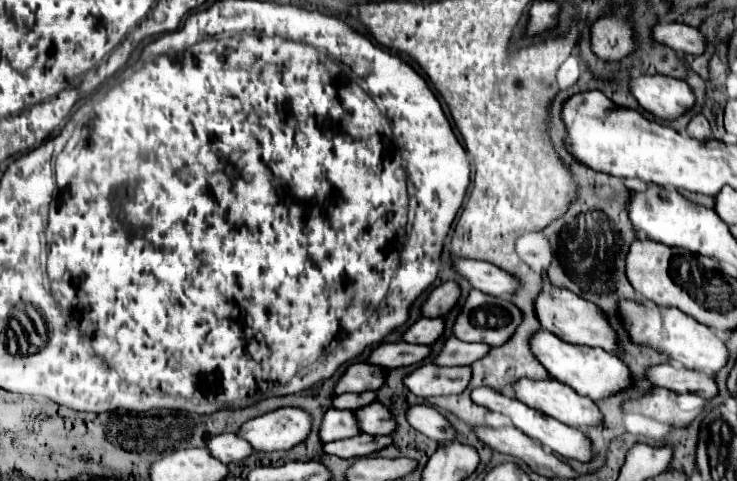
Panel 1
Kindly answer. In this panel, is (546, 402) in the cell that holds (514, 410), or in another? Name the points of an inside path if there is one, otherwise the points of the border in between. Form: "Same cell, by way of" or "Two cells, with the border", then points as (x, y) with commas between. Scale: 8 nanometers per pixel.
Two cells, with the border (513, 396), (528, 405), (528, 407), (541, 411), (544, 415), (553, 417), (560, 421), (560, 423), (564, 423), (564, 425), (584, 429)

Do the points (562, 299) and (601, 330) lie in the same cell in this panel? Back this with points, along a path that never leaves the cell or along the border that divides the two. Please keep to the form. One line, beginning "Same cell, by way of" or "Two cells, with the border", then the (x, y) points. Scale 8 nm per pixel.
Same cell, by way of (582, 312)

